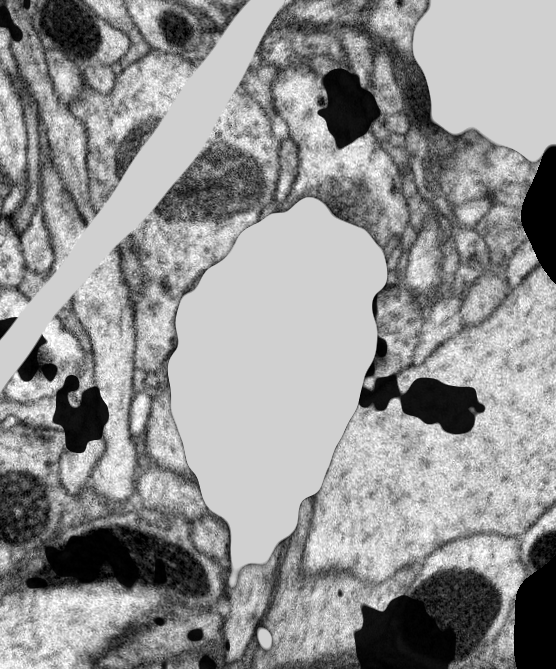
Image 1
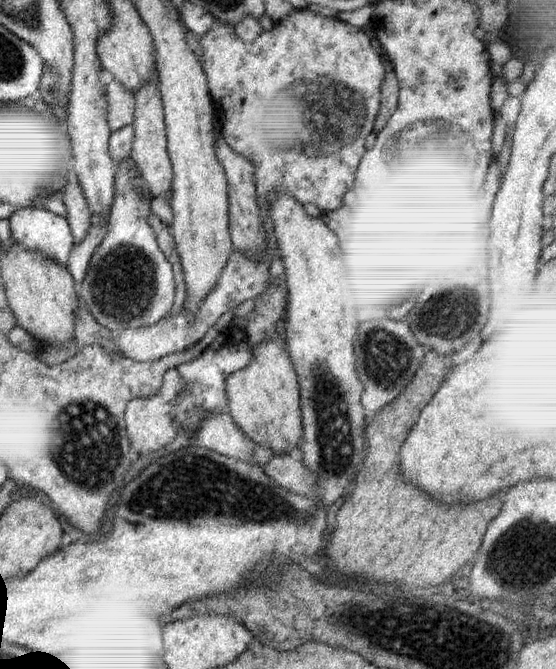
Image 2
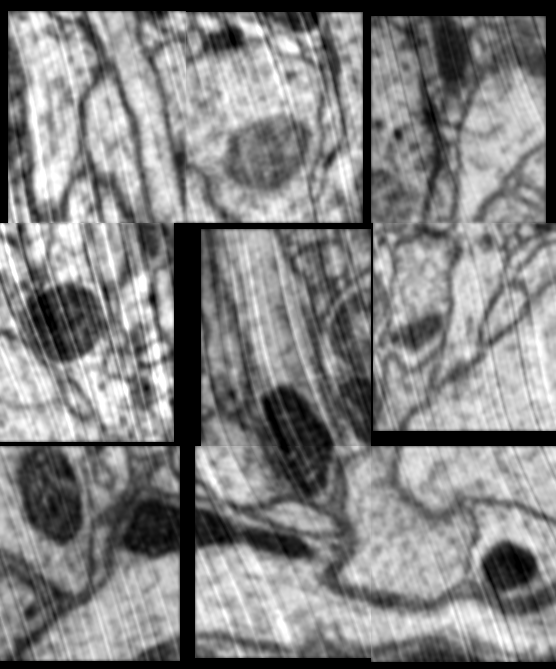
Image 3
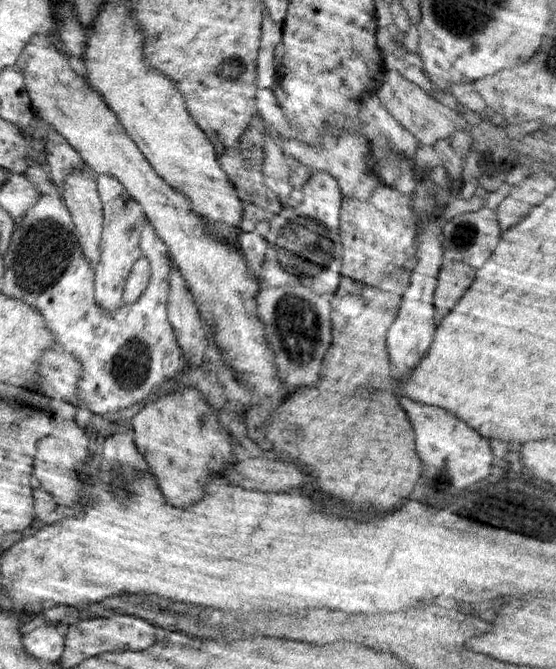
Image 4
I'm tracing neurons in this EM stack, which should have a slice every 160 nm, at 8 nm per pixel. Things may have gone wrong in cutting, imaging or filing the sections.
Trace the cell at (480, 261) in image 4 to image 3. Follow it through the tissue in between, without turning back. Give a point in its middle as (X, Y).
(540, 271)

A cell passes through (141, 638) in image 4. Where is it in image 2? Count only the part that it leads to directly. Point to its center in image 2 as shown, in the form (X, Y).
(191, 647)

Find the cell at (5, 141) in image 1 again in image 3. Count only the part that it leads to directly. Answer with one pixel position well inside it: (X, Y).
(107, 245)

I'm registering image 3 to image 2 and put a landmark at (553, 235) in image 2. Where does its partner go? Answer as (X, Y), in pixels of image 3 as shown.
(515, 250)

